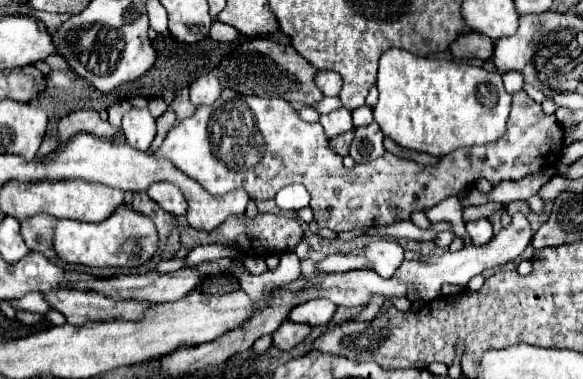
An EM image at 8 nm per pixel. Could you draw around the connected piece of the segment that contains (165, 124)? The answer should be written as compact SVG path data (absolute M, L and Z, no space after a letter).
M167 109L167 111L157 119L157 137L155 137L155 143L151 145L149 151L155 151L155 149L161 145L161 141L165 139L167 131L175 125L175 121L177 121L177 117L175 117L175 113L173 113L171 109Z

